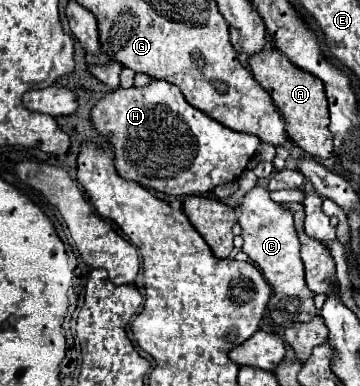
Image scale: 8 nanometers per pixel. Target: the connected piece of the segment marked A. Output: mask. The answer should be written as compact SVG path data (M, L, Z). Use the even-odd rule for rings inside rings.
M264 50L252 56L250 70L252 70L252 76L258 80L258 84L270 94L278 112L282 114L290 140L294 140L304 152L312 156L330 158L332 134L328 130L328 100L324 94L324 84L316 76L290 64L286 56L280 56L280 52L274 52L274 50Z

